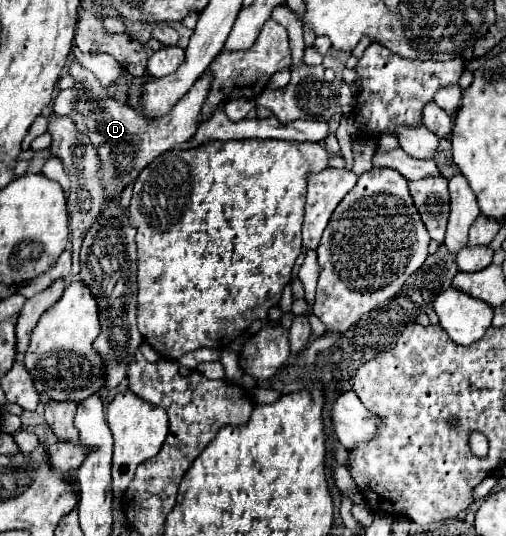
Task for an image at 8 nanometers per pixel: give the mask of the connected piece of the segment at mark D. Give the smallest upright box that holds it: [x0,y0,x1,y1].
[53,61,213,199]

